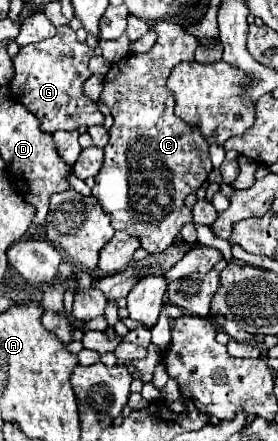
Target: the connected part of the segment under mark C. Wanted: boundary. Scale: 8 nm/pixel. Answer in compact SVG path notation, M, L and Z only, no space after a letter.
M177 20L157 22L151 30L157 34L153 50L125 56L111 66L103 80L101 100L109 106L115 122L109 130L103 168L93 186L93 196L111 216L111 226L139 238L141 248L149 254L163 252L173 244L183 224L193 220L185 198L197 192L213 170L205 136L173 114L175 98L167 88L169 72L179 62L193 60L197 38L187 34Z

